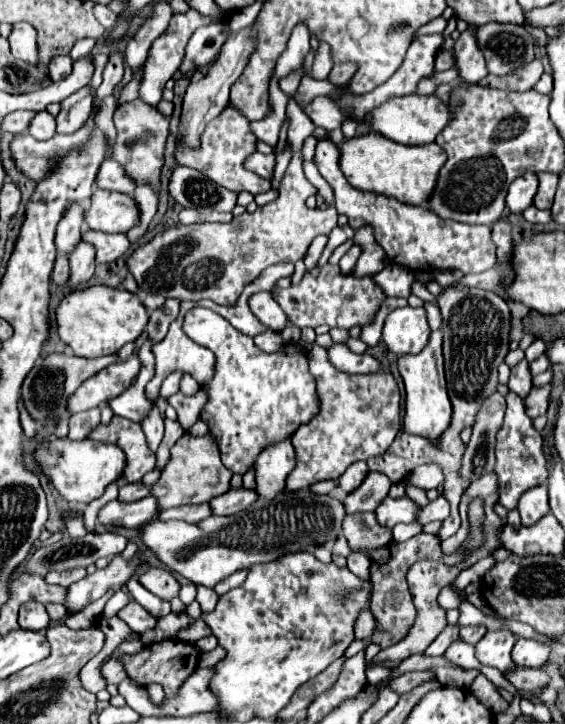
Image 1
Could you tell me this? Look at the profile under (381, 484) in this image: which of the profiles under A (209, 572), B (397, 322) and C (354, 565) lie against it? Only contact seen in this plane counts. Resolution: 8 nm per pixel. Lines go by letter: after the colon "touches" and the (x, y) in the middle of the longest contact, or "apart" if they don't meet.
A: touches (343, 505)
B: apart
C: apart

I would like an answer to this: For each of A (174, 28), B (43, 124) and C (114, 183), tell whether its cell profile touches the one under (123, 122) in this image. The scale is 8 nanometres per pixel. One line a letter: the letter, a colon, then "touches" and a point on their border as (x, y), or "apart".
A: touches (148, 103)
B: apart
C: touches (124, 170)

